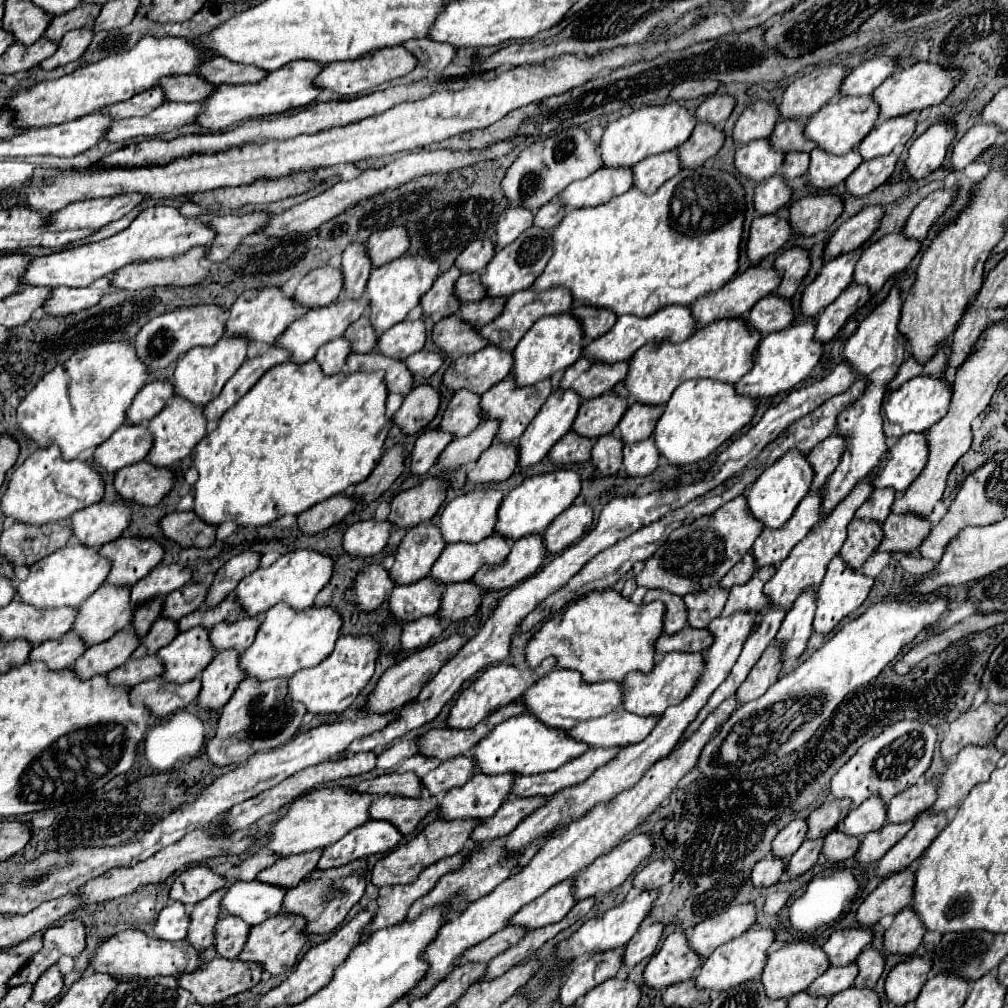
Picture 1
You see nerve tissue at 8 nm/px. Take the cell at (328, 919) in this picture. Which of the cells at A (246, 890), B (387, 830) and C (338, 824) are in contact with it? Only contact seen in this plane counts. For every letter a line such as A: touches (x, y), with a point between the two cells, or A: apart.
A: touches (283, 900)
B: touches (341, 865)
C: apart

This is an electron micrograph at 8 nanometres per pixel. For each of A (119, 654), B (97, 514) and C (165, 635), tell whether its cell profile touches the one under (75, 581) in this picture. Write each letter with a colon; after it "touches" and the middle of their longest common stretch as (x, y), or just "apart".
A: apart
B: touches (84, 545)
C: apart

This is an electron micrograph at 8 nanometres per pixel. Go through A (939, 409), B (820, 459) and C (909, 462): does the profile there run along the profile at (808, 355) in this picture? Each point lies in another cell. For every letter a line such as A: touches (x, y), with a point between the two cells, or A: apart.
A: apart
B: apart
C: apart

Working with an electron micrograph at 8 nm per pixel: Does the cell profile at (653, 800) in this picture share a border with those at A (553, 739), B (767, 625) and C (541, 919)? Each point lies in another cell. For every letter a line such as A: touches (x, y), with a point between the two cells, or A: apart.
A: apart
B: touches (704, 720)
C: touches (537, 897)

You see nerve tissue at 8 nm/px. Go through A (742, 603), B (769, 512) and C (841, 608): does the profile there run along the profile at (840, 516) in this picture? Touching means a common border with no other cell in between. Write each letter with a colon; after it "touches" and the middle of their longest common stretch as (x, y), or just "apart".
A: touches (764, 586)
B: apart
C: touches (826, 569)

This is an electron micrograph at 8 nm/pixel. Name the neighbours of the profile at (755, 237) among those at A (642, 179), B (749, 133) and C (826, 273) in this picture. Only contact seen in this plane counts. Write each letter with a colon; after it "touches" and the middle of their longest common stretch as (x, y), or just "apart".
A: apart
B: apart
C: apart

